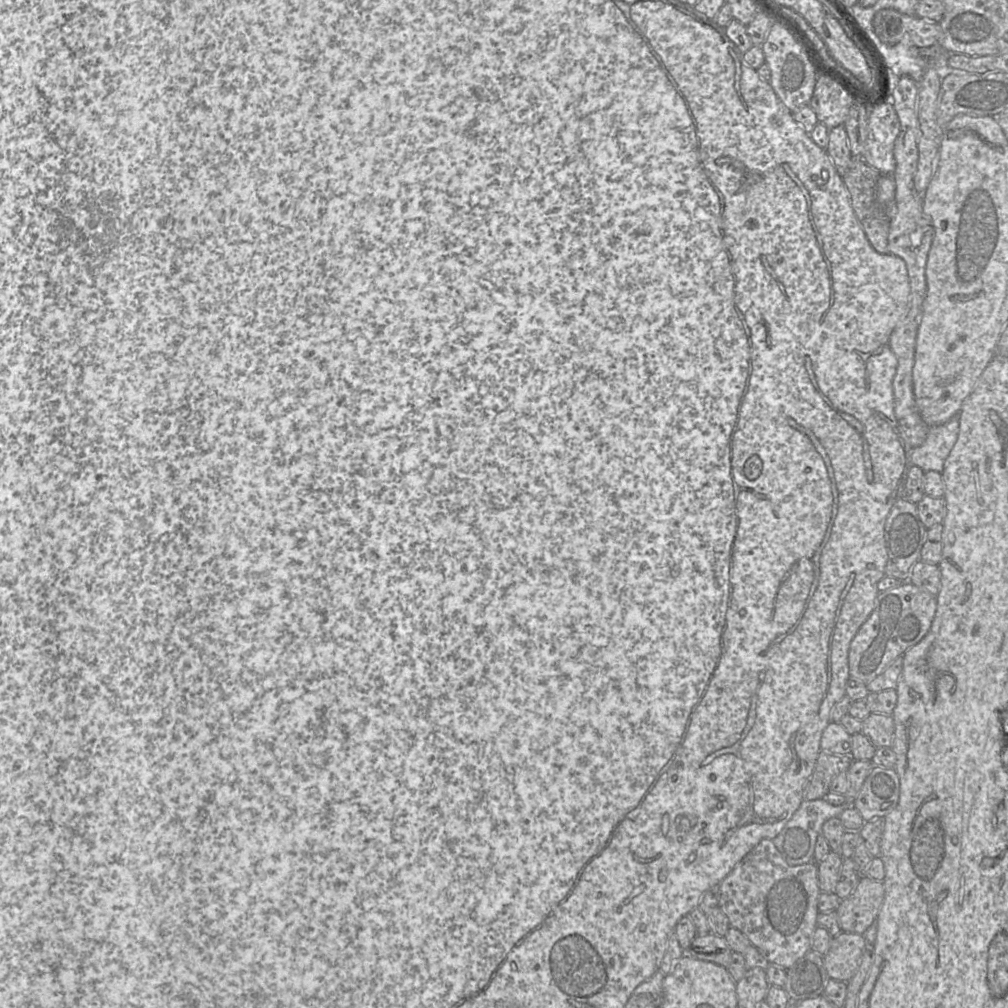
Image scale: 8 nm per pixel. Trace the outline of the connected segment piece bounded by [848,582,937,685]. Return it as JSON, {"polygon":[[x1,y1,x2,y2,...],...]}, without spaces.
{"polygon":[[909,582,879,592,872,613,850,645,848,660,850,680,866,685,880,675,890,663,901,658,929,632,936,609,936,596]]}

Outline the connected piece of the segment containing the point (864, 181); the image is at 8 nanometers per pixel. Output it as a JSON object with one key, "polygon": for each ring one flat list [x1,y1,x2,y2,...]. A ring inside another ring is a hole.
{"polygon":[[853,156,844,170,836,170,849,193,852,208,868,242,875,251,879,253,889,253,889,218,882,206,877,202,877,181,882,173,866,164,861,158]]}

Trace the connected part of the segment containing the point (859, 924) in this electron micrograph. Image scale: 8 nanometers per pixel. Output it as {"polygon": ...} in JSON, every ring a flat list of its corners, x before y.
{"polygon":[[863,877,854,892,842,899,835,911,841,930,862,935,877,918,884,898,883,882]]}

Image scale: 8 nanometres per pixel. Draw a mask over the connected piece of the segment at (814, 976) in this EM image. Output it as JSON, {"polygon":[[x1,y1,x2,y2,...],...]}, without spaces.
{"polygon":[[809,951,793,966,786,969,784,990,792,1002,824,996,830,980,823,964,823,955]]}

